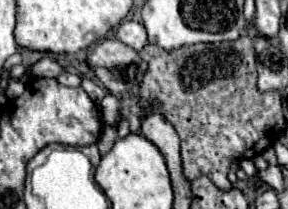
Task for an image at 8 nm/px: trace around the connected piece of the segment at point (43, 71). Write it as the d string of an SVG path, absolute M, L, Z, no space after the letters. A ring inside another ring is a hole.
M44 57L36 65L32 65L32 75L36 75L36 77L58 77L62 73L66 73L66 69L48 57Z

